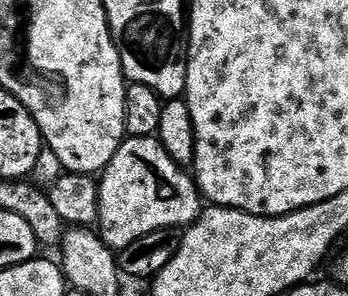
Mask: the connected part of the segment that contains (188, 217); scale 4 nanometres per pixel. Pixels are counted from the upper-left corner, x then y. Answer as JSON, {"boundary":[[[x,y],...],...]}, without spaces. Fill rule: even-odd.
{"boundary":[[[126,137],[111,164],[99,175],[97,221],[101,239],[115,252],[135,244],[147,232],[188,228],[203,210],[197,183],[167,156],[156,137]]]}

